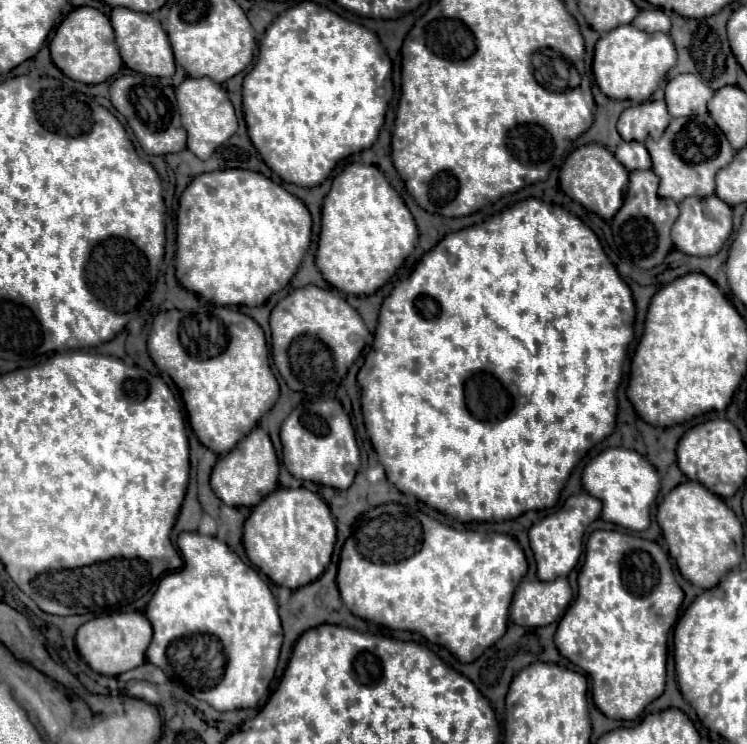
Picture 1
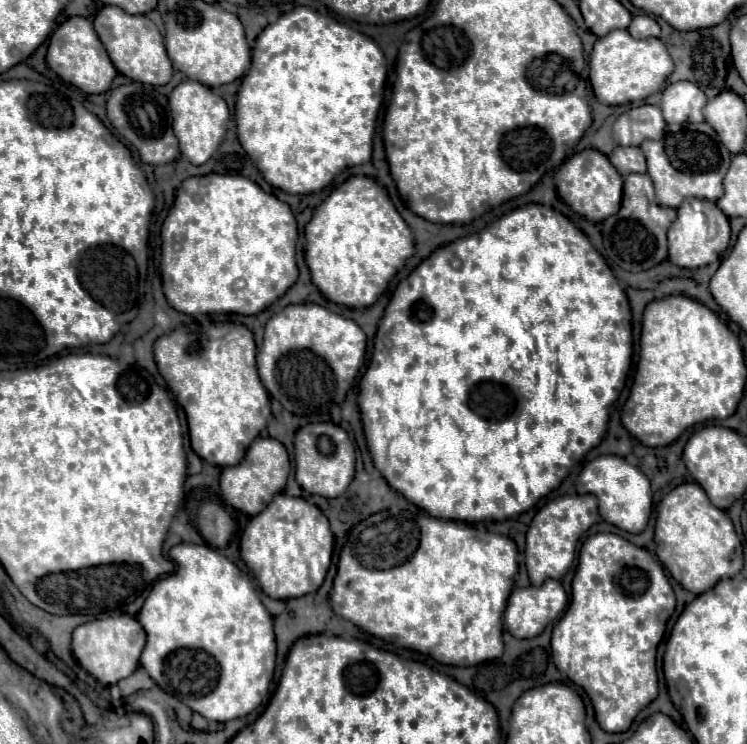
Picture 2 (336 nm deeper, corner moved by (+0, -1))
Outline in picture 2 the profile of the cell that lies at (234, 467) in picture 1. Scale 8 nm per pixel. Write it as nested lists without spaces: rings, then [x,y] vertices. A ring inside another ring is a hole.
[[[257,437],[249,445],[241,463],[237,463],[233,467],[225,467],[221,471],[221,481],[219,481],[221,495],[237,511],[241,511],[245,515],[257,515],[267,507],[267,503],[273,499],[273,495],[277,495],[285,489],[289,469],[291,469],[291,463],[289,463],[289,455],[287,455],[285,447],[277,439]]]

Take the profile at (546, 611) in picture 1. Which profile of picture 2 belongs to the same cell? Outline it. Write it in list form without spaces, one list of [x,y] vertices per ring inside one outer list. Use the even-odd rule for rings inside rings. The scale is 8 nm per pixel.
[[[547,579],[541,587],[515,587],[505,609],[505,629],[517,639],[531,639],[559,619],[565,605],[565,589],[555,579]]]

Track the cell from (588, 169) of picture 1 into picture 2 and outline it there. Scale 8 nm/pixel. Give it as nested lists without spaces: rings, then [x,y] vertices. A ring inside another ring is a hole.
[[[585,149],[565,160],[555,173],[557,193],[575,213],[587,217],[589,221],[603,221],[609,215],[615,215],[621,207],[623,197],[623,177],[609,163],[607,155],[597,149]]]

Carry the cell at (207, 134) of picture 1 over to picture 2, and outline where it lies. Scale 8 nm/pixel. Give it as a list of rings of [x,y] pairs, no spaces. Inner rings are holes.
[[[181,81],[169,95],[169,107],[171,107],[171,115],[173,115],[173,133],[179,139],[179,149],[183,153],[183,157],[187,157],[193,165],[203,165],[221,145],[223,137],[225,137],[225,123],[229,119],[229,109],[225,105],[225,101],[219,95],[213,95],[211,89],[203,83],[197,81]]]

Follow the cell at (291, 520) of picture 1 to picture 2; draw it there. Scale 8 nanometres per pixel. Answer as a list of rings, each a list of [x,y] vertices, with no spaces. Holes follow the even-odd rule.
[[[277,493],[259,515],[251,517],[241,537],[243,561],[257,577],[261,589],[273,599],[301,597],[317,591],[329,569],[331,553],[333,533],[321,509],[285,493]]]

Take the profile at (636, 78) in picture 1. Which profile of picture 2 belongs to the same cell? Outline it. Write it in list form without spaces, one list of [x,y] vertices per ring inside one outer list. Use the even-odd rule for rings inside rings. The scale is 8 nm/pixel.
[[[615,29],[597,39],[589,55],[589,81],[595,97],[605,105],[625,105],[647,99],[665,85],[671,71],[673,61],[661,39],[635,39],[625,29]]]

